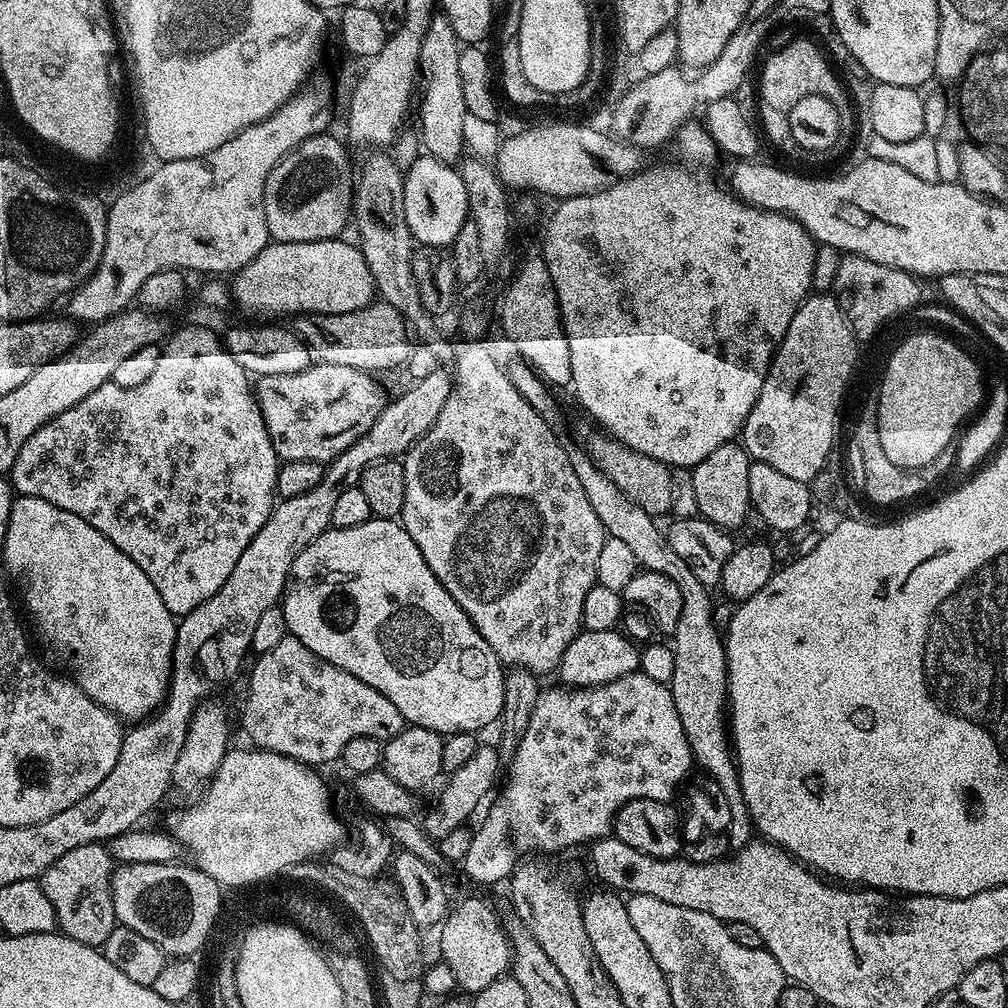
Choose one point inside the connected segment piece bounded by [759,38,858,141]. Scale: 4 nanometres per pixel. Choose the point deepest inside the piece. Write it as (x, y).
(801, 69)

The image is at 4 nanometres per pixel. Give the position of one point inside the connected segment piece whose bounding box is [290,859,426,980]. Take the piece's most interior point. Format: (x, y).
(395, 939)

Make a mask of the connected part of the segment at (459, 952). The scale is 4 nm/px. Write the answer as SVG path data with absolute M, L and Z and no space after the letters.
M480 896L466 897L444 917L443 924L439 925L439 932L440 952L444 955L441 956L442 963L450 966L457 989L468 994L481 992L486 990L486 986L490 986L490 982L499 980L509 971L512 948L509 933L490 901L483 900Z

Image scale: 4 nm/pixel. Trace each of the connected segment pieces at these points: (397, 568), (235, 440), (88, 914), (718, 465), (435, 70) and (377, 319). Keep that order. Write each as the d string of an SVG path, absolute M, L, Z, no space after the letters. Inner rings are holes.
M373 518L362 522L362 526L329 527L328 531L318 538L314 538L314 542L310 542L310 546L306 546L306 550L302 550L302 554L298 554L298 558L294 558L292 575L288 577L288 587L282 597L282 607L289 633L296 636L298 642L302 642L302 646L306 646L306 650L314 650L314 654L318 654L318 658L338 666L338 670L346 670L346 674L354 674L354 678L358 678L358 682L366 682L366 686L370 686L374 690L378 690L378 694L390 698L390 702L394 702L394 706L398 706L398 710L404 715L404 719L409 725L434 730L441 734L479 733L480 728L486 727L487 724L494 723L495 725L501 719L505 665L501 664L498 654L494 654L494 650L490 650L490 642L486 642L486 638L482 638L482 634L476 629L474 622L470 622L466 610L462 610L462 606L458 606L458 602L454 602L454 598L450 598L446 586L442 586L442 582L438 582L438 578L434 578L434 570L430 570L430 566L426 566L426 558L422 558L422 550L418 550L418 546L414 546L414 538L410 538L410 534L406 534L403 524L396 520Z
M192 324L189 328L180 328L175 332L176 329L163 345L153 377L148 378L142 386L127 388L111 382L98 386L98 390L78 402L78 406L70 406L70 410L58 414L58 418L34 430L34 434L26 438L26 446L18 450L18 458L14 458L10 483L19 495L46 498L46 502L54 502L54 506L70 510L70 514L78 514L82 522L94 526L98 534L110 538L110 542L114 542L114 546L118 546L118 550L122 550L126 558L142 566L142 574L146 574L146 578L154 582L154 590L162 594L166 610L170 610L177 618L183 618L187 612L202 606L202 602L222 590L222 582L226 582L226 578L234 574L234 566L238 566L242 550L246 550L246 546L254 542L254 534L258 534L258 530L266 526L266 518L270 518L278 496L276 475L280 473L280 464L270 434L266 430L262 410L256 401L250 374L245 368L238 366L238 358L234 358L234 354L230 354L230 350L224 347L223 339L200 324Z
M103 843L78 846L70 854L62 854L54 866L39 877L50 906L54 906L59 931L74 942L82 942L91 948L100 948L110 938L110 930L118 926L112 901L112 874L114 861Z
M733 442L718 446L698 466L691 469L690 483L696 499L696 511L711 524L716 524L725 530L737 530L744 524L744 519L750 516L750 490L748 469L750 457L743 443Z
M433 15L430 26L426 30L426 38L422 38L420 70L426 75L422 80L424 97L420 100L418 139L427 155L450 165L455 165L465 155L464 127L470 118L465 99L462 98L461 75L458 74L461 49L460 39L454 34L454 26L450 26L447 16Z
M373 302L359 308L350 310L346 314L314 314L309 316L301 314L295 317L294 331L309 348L312 349L313 357L319 363L333 364L334 366L354 366L354 370L380 374L386 368L396 368L407 365L408 356L411 354L414 344L408 341L410 337L410 328L406 323L404 316L394 306L385 302Z

